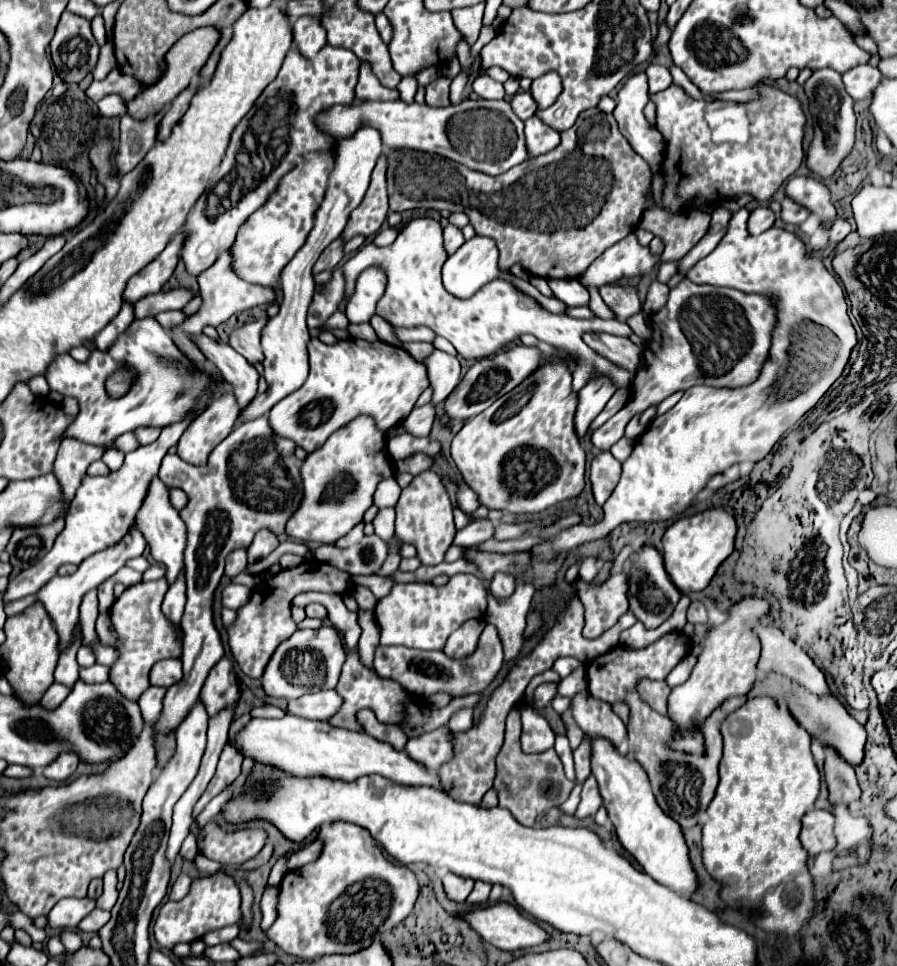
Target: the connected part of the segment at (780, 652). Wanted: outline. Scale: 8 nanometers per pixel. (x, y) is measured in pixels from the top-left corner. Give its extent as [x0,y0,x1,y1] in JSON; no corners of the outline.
[756,624,830,696]

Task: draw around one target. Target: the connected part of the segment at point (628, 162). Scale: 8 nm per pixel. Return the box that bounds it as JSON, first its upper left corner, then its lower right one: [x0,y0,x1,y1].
[386,108,652,278]

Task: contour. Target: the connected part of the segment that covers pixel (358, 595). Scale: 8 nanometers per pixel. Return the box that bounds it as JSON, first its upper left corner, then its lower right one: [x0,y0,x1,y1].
[352,586,376,610]

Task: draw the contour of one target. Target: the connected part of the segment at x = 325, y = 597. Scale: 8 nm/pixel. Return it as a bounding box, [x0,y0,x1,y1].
[294,592,362,650]

